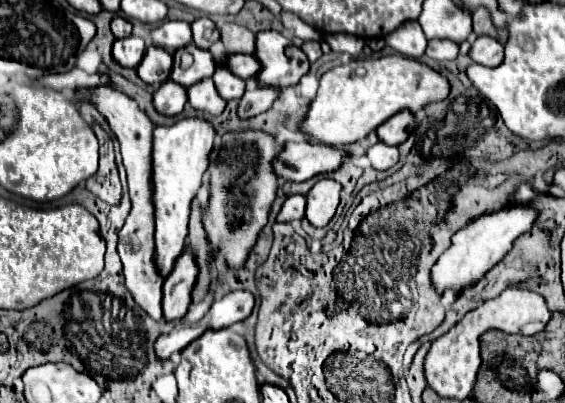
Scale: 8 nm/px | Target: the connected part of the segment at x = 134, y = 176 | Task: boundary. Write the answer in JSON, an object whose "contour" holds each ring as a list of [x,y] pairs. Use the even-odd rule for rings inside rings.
{"contour":[[[98,86],[98,88],[76,88],[74,96],[80,100],[88,100],[108,122],[110,130],[120,142],[120,154],[122,162],[128,174],[128,192],[130,200],[136,200],[138,212],[142,212],[142,228],[144,228],[144,240],[152,240],[152,216],[154,216],[154,206],[152,206],[152,190],[150,190],[150,180],[152,180],[152,130],[154,124],[150,118],[138,108],[136,100],[130,98],[128,94],[110,88],[110,86]]]}

